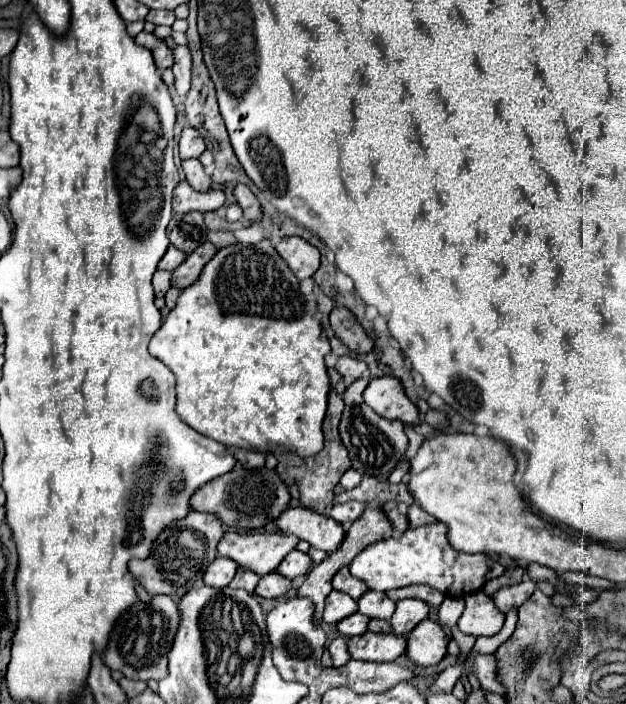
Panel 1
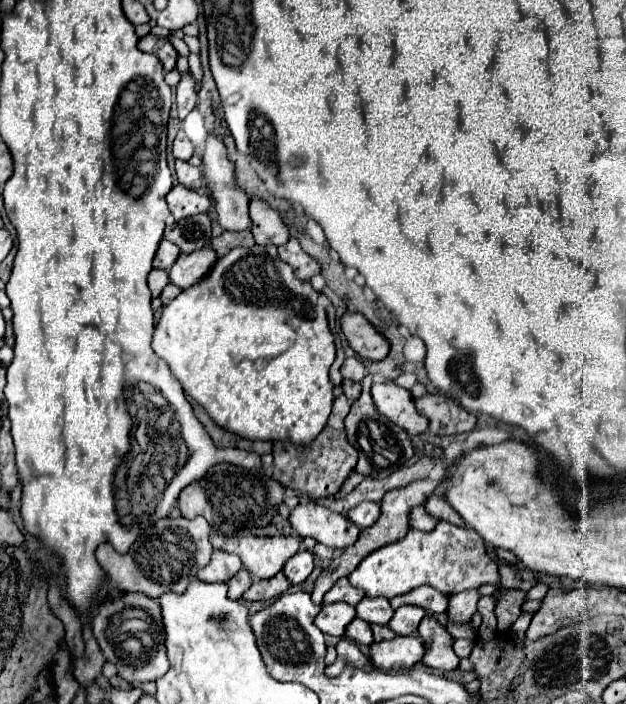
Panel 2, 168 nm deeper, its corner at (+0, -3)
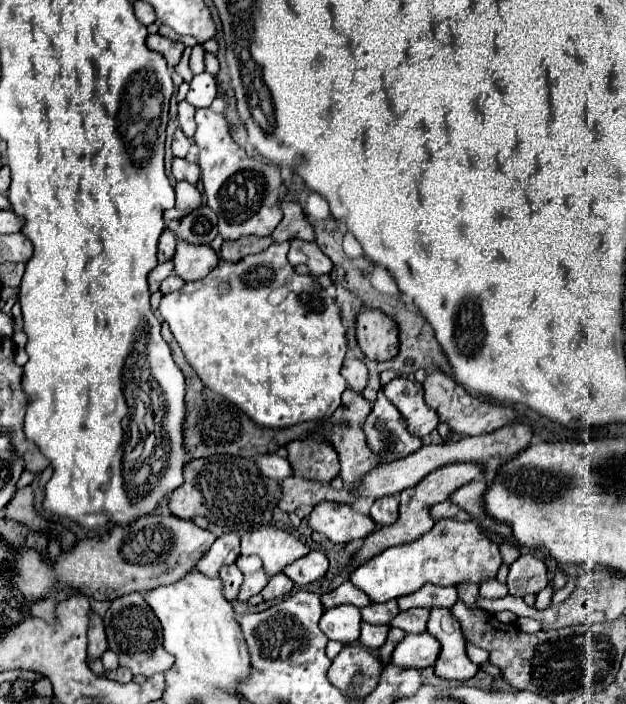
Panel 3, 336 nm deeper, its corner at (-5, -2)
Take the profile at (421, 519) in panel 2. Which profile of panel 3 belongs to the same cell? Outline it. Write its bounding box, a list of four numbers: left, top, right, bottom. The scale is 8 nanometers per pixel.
[431,501,471,521]

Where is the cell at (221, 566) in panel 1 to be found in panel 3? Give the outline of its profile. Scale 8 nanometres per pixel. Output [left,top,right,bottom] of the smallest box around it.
[195,533,239,577]

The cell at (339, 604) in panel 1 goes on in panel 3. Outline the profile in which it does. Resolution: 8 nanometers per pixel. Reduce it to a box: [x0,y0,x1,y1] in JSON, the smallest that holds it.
[321,605,361,645]

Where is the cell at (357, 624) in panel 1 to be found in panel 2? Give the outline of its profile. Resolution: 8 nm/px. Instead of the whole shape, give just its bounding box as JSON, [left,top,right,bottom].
[346,618,372,644]

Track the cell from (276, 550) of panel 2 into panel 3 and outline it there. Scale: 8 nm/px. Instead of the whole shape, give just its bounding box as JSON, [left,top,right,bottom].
[241,527,311,575]

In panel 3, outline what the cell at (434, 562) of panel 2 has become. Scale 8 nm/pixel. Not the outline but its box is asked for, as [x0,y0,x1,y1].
[349,519,501,603]

